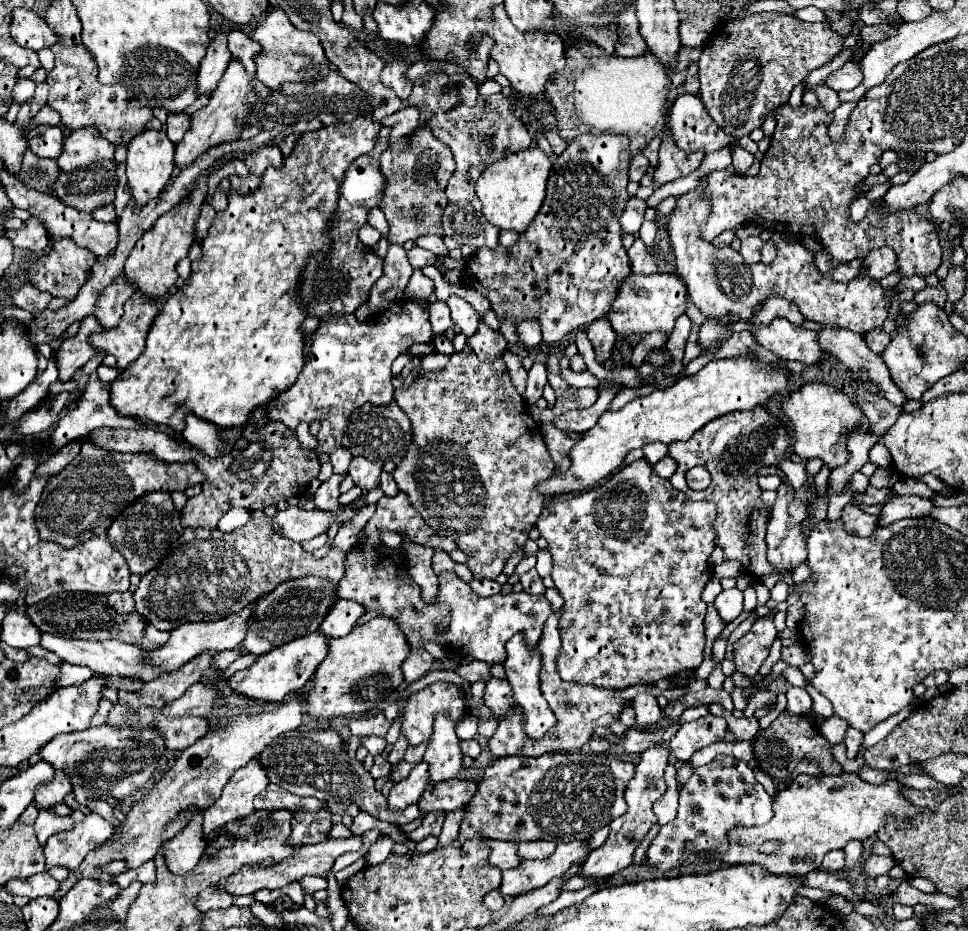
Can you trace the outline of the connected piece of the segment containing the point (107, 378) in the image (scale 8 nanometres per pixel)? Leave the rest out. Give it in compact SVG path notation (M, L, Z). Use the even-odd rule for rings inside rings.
M99 366L99 368L97 368L97 376L99 376L101 382L111 384L113 380L117 380L119 370L117 370L117 368L109 368L109 366Z

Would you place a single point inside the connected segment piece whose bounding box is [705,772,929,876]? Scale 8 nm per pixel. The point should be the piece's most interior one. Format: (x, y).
(839, 808)

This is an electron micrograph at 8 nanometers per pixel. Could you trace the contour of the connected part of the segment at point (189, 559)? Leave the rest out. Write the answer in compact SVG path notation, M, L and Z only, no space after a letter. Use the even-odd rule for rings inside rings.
M255 516L255 518L249 518L245 526L235 528L233 532L227 532L227 534L219 530L209 532L205 528L183 528L183 534L173 544L167 558L157 568L141 576L141 584L133 594L137 612L141 612L141 616L145 616L145 620L153 624L157 630L171 632L179 624L189 624L199 620L213 622L229 616L231 612L239 612L247 604L257 600L261 594L271 592L277 584L291 578L313 574L313 576L325 576L333 582L339 582L345 576L347 552L329 552L325 558L315 560L309 552L301 548L301 544L277 536L269 528L269 520L271 520L269 516Z

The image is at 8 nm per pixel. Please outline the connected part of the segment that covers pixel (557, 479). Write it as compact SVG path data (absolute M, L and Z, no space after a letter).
M751 354L713 360L693 376L681 378L663 390L651 392L649 396L635 398L633 402L627 402L621 410L603 412L597 424L591 430L583 432L581 440L575 442L575 446L567 454L571 466L567 470L555 468L551 478L537 484L537 492L543 496L585 492L593 488L599 480L615 474L631 450L643 448L649 442L671 444L675 440L689 440L707 422L735 410L759 406L775 392L785 390L787 384L789 378L785 376L783 368L765 368Z

